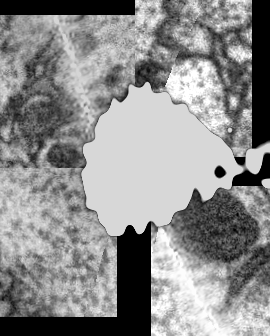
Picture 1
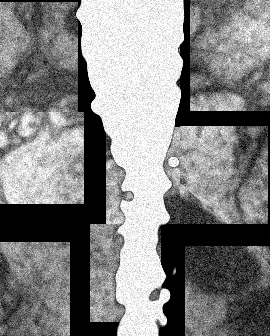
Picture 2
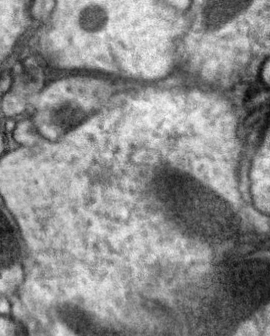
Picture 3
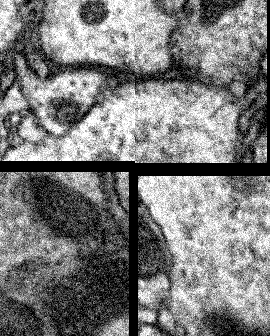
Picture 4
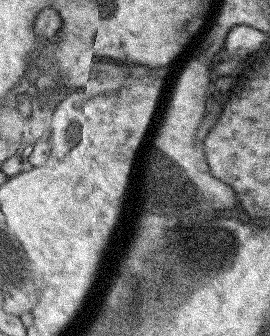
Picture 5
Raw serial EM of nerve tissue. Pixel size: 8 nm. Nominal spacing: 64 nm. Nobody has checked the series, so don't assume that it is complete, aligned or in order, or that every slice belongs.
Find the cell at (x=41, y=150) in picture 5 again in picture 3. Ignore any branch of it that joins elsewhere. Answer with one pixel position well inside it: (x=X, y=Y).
(x=26, y=135)

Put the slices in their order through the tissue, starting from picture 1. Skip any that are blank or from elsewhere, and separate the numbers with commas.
1, 2, 5, 3, 4

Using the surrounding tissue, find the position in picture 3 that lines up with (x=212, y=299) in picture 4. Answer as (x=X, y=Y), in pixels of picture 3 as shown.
(x=65, y=290)

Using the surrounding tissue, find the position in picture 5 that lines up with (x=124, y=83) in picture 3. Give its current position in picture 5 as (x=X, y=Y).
(x=127, y=68)

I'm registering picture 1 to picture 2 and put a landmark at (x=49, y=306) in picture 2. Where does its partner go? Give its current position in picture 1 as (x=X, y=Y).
(x=44, y=284)

